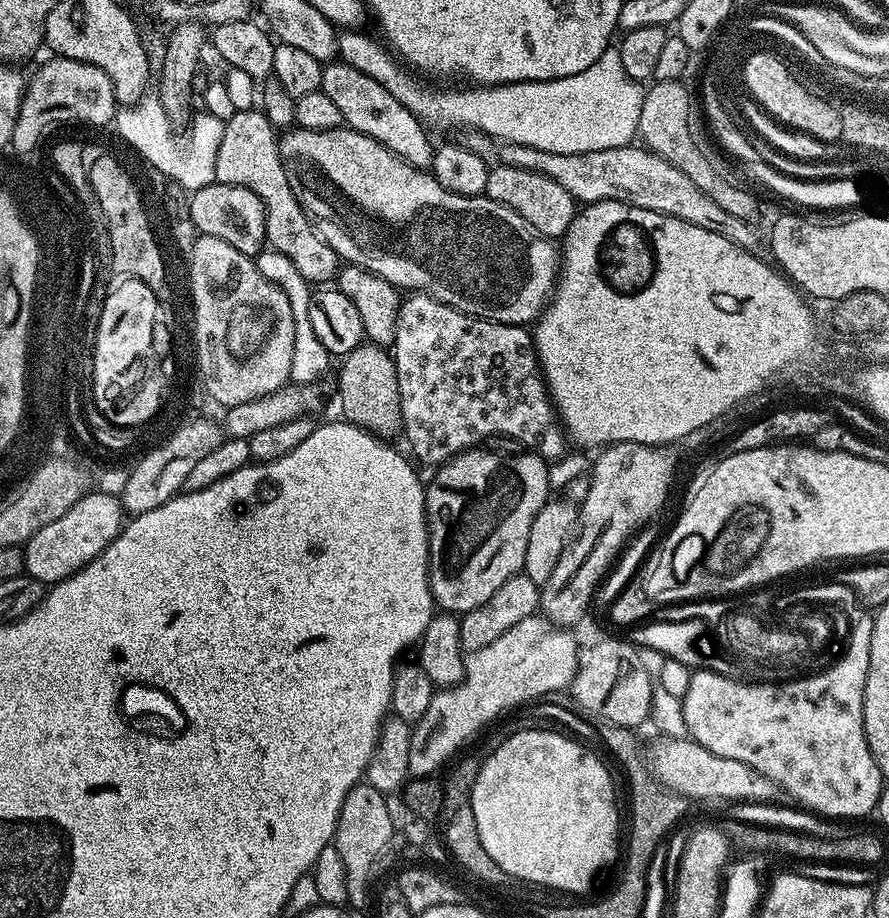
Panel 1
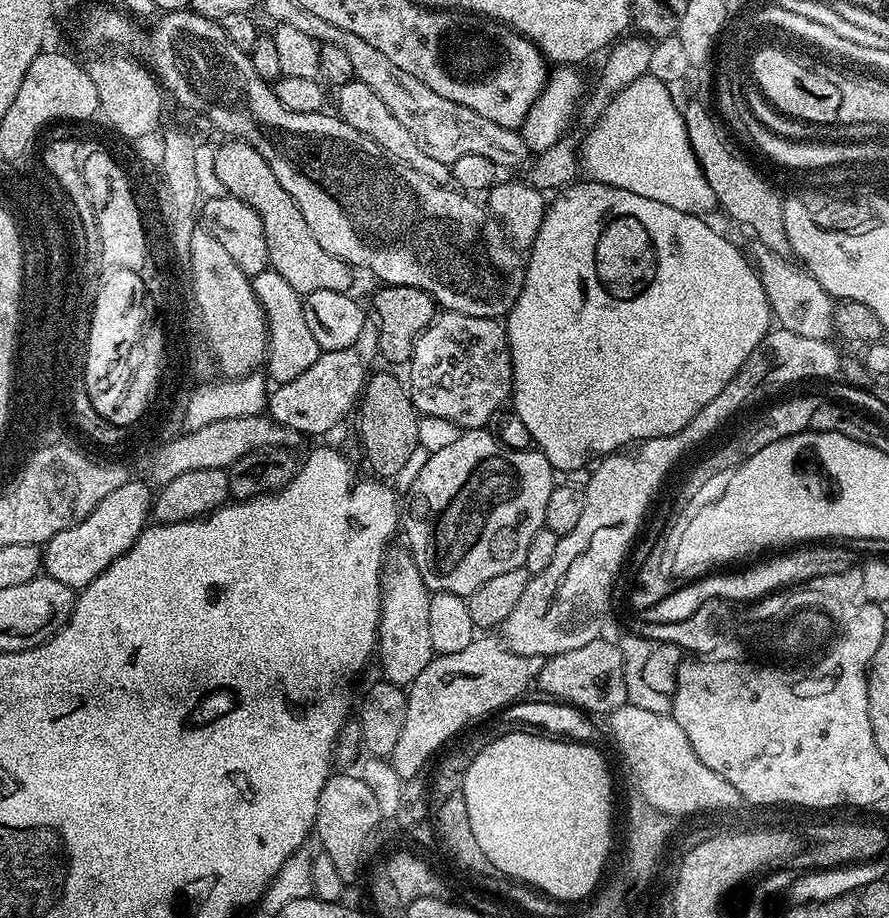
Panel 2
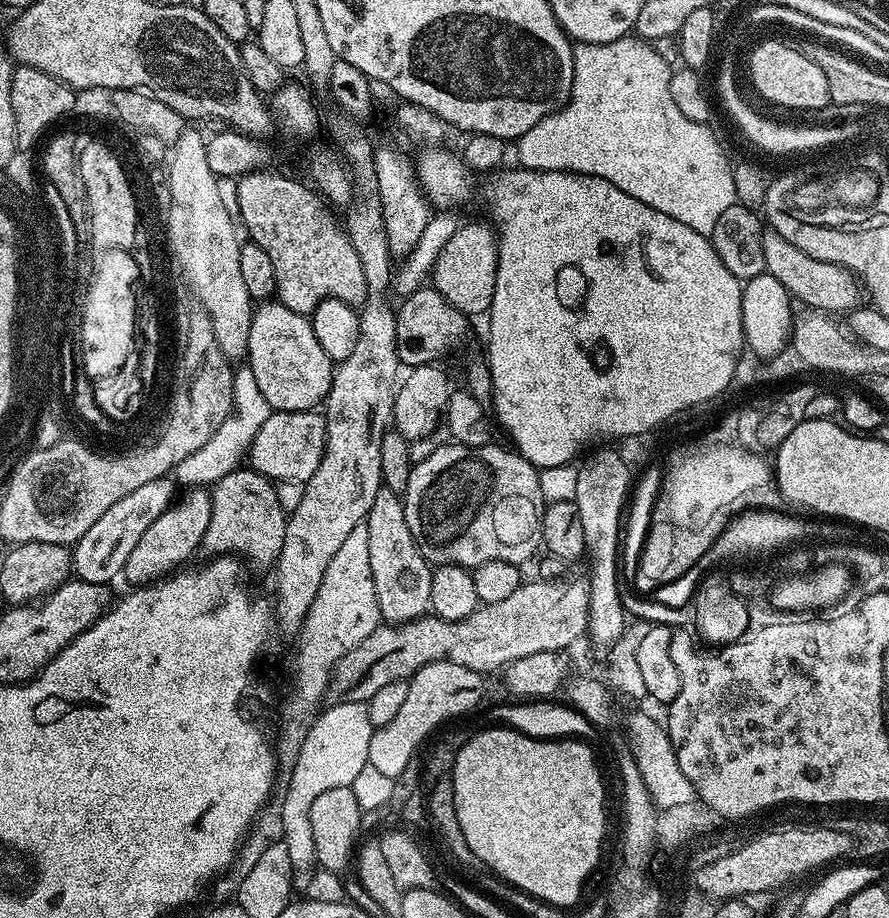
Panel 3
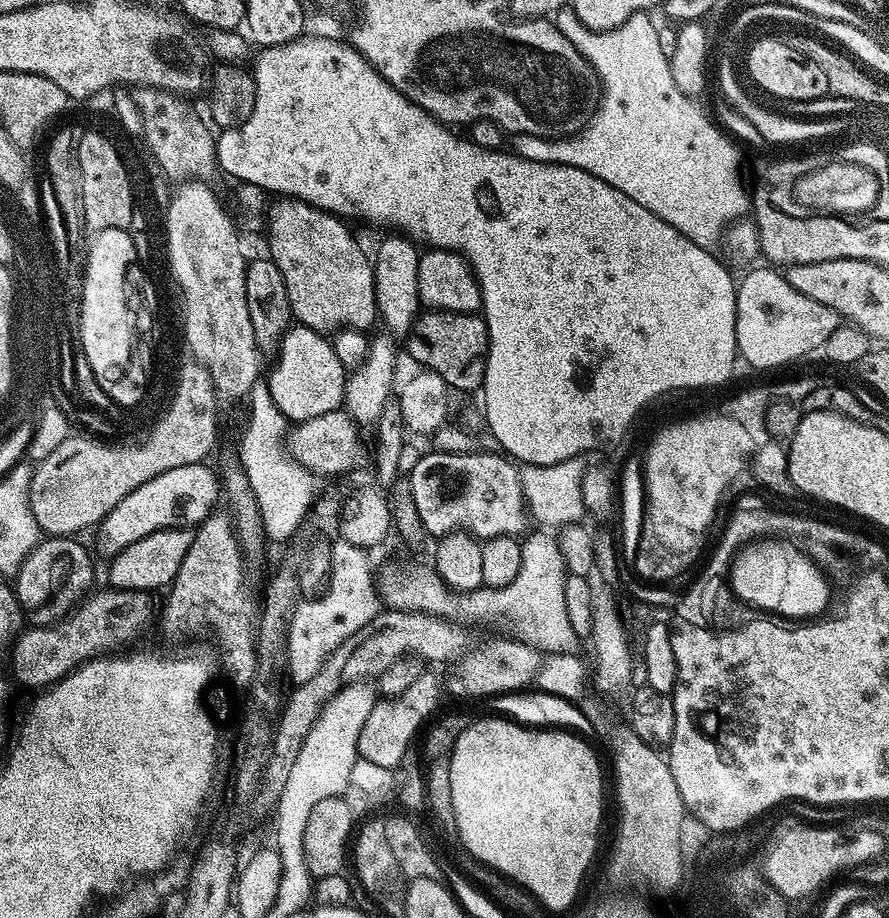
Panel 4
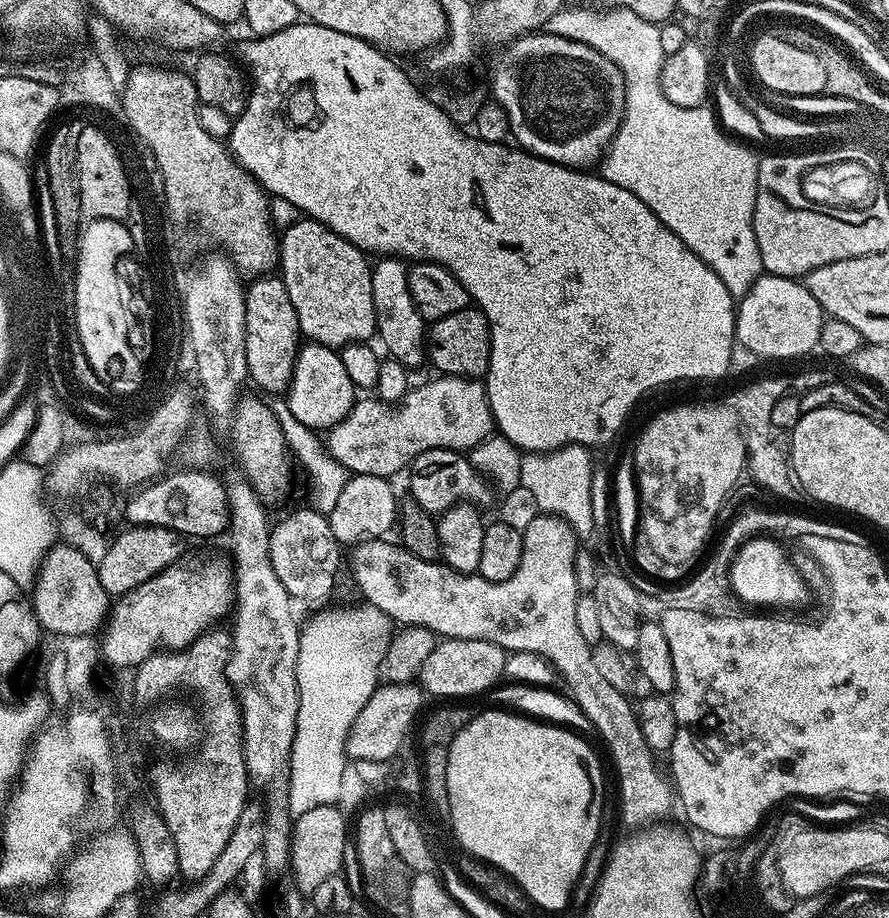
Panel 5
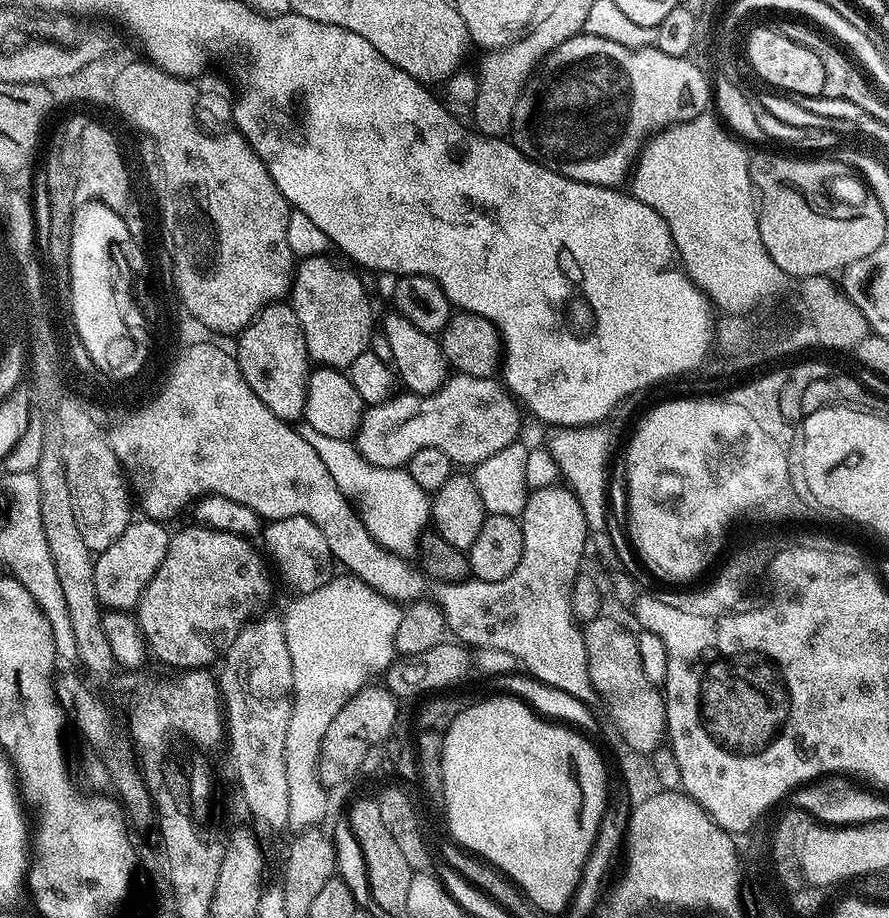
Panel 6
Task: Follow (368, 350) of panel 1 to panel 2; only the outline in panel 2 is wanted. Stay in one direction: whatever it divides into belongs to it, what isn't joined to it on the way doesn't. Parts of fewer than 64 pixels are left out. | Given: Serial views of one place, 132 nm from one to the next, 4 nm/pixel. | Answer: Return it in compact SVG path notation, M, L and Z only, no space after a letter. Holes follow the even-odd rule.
M373 371L362 391L360 410L360 444L372 463L377 477L394 478L409 460L414 448L422 444L420 423L422 417L412 404L409 389L392 372Z

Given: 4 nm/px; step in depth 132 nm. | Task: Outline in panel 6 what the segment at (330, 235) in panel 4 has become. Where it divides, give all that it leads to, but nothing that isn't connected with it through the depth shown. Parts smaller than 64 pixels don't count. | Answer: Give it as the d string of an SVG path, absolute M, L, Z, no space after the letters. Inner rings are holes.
M327 255L305 256L295 265L290 303L306 338L309 361L346 370L358 354L369 351L374 331L372 304L363 282L350 269L328 259Z

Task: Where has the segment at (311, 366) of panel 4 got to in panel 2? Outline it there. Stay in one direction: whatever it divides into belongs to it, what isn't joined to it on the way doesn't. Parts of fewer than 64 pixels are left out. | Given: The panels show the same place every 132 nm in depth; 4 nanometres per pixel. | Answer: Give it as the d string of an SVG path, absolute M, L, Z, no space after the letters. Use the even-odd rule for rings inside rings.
M271 270L251 277L252 289L258 298L258 302L264 311L264 317L268 323L268 351L266 353L266 365L268 364L267 375L275 381L277 385L288 383L298 378L299 375L314 365L314 362L322 353L318 342L314 342L314 334L310 334L310 326L306 326L306 314L304 313L304 302L301 293L294 290L294 286L290 286L290 282L286 282L286 278L282 278L282 274Z

